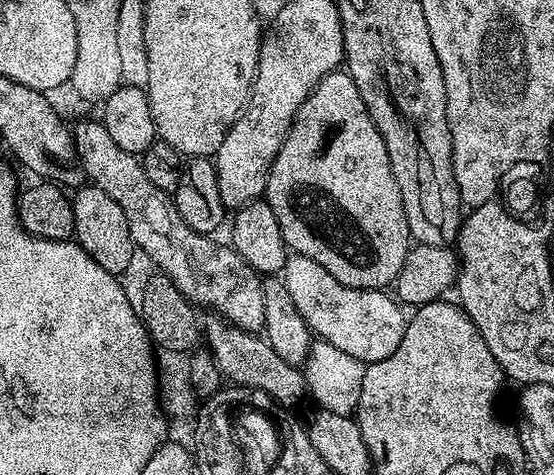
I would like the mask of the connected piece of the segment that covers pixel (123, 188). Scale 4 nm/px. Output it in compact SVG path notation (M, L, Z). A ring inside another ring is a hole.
M98 118L83 119L74 124L73 136L84 176L94 186L105 189L105 193L121 205L136 248L142 254L144 251L193 305L212 307L216 316L241 330L262 332L265 328L265 301L261 297L263 279L259 272L252 269L234 247L217 244L212 236L189 229L179 216L172 196L157 189L157 185L145 177L140 156L125 153L125 149L113 145L109 129L105 129Z

